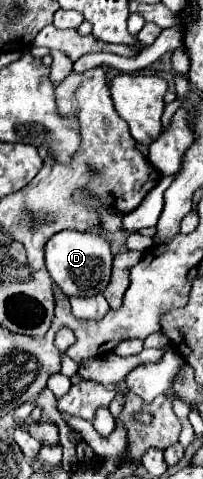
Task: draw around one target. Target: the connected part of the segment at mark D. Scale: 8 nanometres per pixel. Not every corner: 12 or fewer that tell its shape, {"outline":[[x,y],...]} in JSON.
{"outline":[[60,231],[44,247],[64,295],[102,293],[112,253],[96,233]]}

